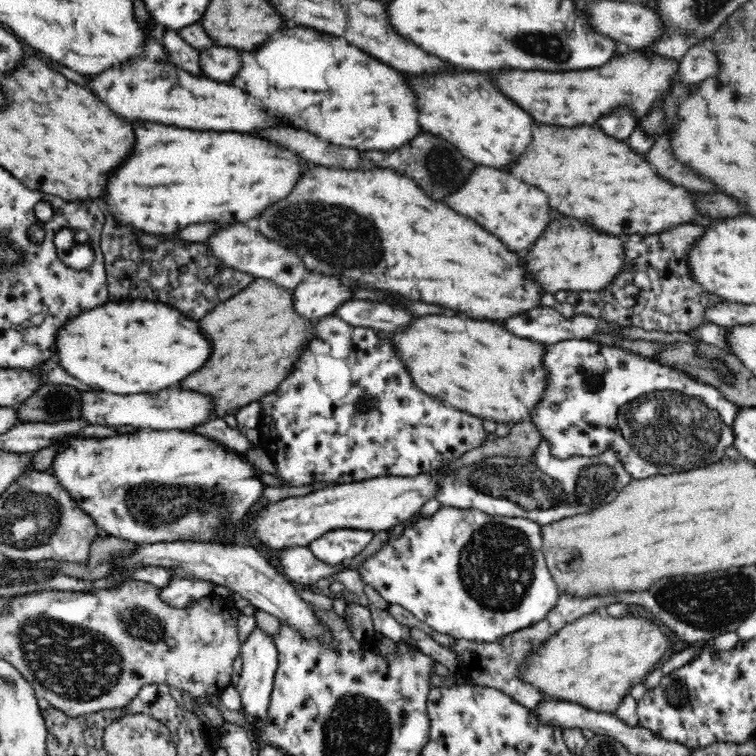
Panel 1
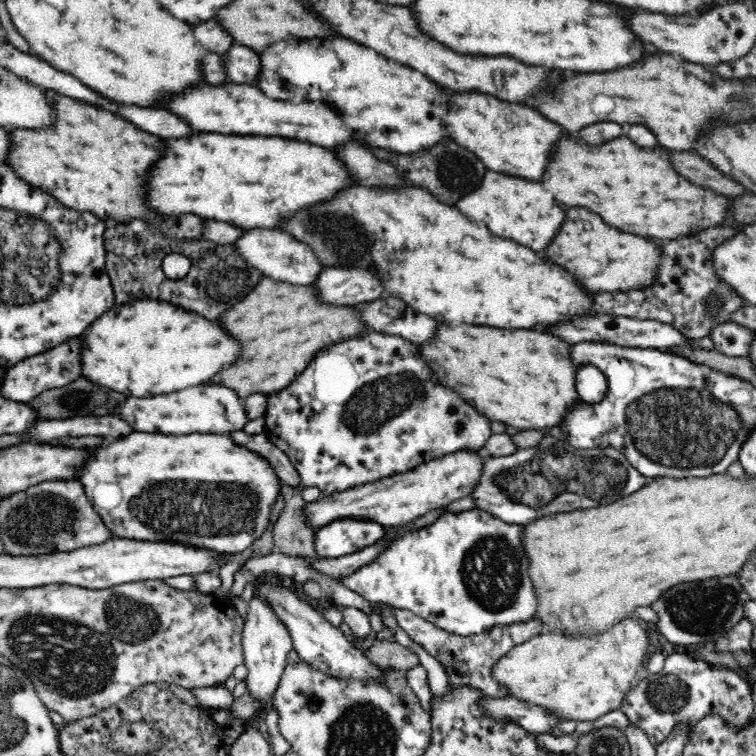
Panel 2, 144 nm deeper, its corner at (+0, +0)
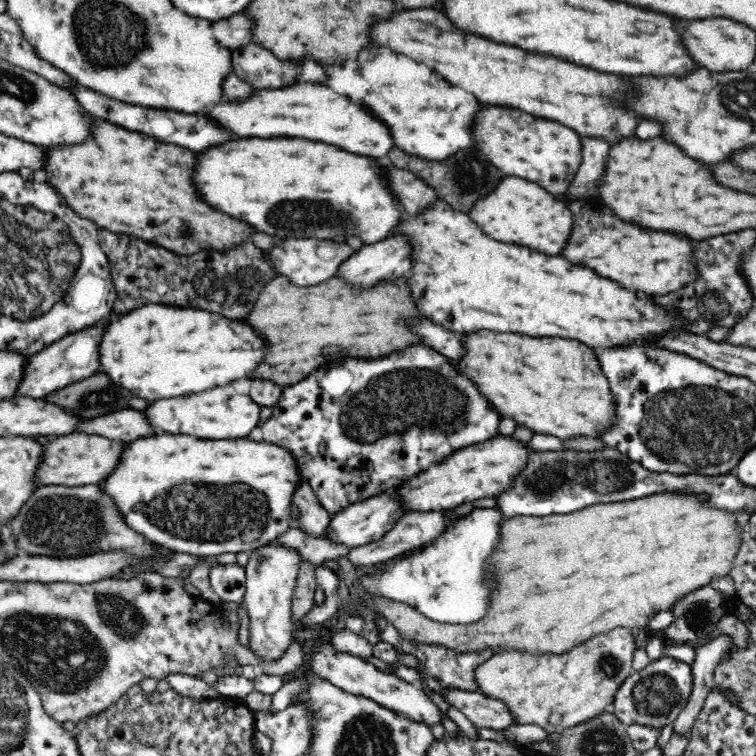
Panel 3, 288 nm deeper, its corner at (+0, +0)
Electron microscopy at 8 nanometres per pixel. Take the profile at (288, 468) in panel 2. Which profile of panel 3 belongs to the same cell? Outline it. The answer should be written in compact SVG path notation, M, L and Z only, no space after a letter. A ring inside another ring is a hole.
M306 480L300 482L292 500L300 512L296 526L312 538L326 538L326 530L332 520L332 514L324 508L324 504L318 500L314 488Z

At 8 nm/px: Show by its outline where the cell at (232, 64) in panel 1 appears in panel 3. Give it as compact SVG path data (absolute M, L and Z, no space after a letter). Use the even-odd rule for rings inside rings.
M248 44L232 52L234 74L256 88L284 88L300 80L300 64L296 60L276 58L274 52L260 44Z

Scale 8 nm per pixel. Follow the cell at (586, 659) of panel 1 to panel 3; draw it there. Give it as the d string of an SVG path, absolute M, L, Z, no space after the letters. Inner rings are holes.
M616 628L582 642L566 654L530 656L526 652L504 652L480 664L474 672L478 692L508 706L516 724L536 724L546 734L562 734L582 722L610 710L616 690L634 672L632 630Z

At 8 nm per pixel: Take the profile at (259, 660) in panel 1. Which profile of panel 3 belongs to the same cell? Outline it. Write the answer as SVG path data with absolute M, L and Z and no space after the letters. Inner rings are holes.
M270 544L248 552L246 566L246 596L244 606L250 614L250 646L264 662L278 660L290 646L292 636L292 602L298 584L300 564L304 562L296 548Z

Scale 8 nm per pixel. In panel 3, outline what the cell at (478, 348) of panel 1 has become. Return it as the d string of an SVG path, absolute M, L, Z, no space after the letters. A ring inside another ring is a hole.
M476 332L466 340L470 354L468 360L460 364L460 370L468 374L480 394L504 416L512 418L518 426L526 426L536 434L556 436L562 442L576 438L594 438L602 440L618 424L616 400L610 388L610 382L600 366L594 350L580 342L562 340L562 338L530 338L522 334L496 334L496 332Z

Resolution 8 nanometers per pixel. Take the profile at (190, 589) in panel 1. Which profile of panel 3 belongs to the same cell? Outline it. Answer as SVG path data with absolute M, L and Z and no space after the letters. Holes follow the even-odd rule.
M238 562L218 564L210 570L210 584L222 602L240 606L246 596L246 568Z

